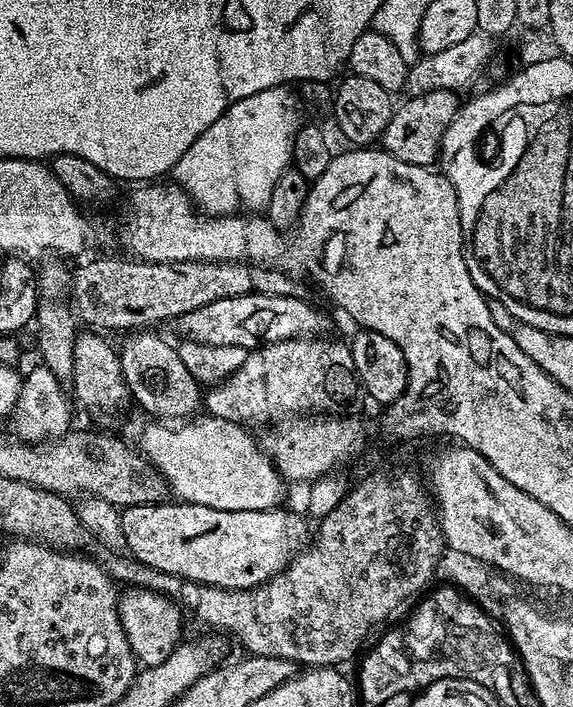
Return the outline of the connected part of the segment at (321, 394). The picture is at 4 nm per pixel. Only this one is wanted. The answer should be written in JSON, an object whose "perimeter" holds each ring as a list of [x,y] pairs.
{"perimeter":[[[328,339],[283,340],[251,349],[246,362],[230,378],[203,393],[203,411],[235,424],[268,426],[297,414],[328,414],[343,409],[340,407],[358,392],[356,367],[351,347]]]}

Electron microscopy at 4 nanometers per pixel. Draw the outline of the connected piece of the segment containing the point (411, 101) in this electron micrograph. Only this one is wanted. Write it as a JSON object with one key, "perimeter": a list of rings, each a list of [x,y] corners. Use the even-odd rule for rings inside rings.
{"perimeter":[[[438,90],[421,96],[408,96],[405,104],[397,103],[382,137],[383,151],[398,158],[398,162],[410,162],[423,168],[435,165],[442,138],[458,111],[456,99],[453,93]]]}

